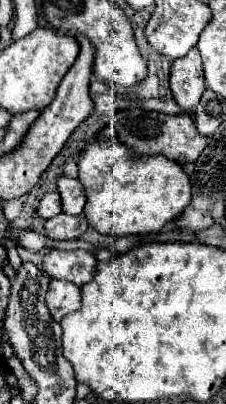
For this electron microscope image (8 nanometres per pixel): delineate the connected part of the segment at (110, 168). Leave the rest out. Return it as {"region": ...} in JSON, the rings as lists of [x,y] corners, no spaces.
{"region":[[[116,137],[92,141],[80,153],[78,169],[78,179],[84,185],[88,199],[84,207],[86,217],[58,213],[56,217],[48,219],[44,229],[50,239],[78,239],[88,225],[98,233],[114,237],[158,233],[190,203],[190,179],[182,165],[162,155],[138,157],[136,153],[130,153],[130,149],[126,149],[126,145],[122,145]]]}

